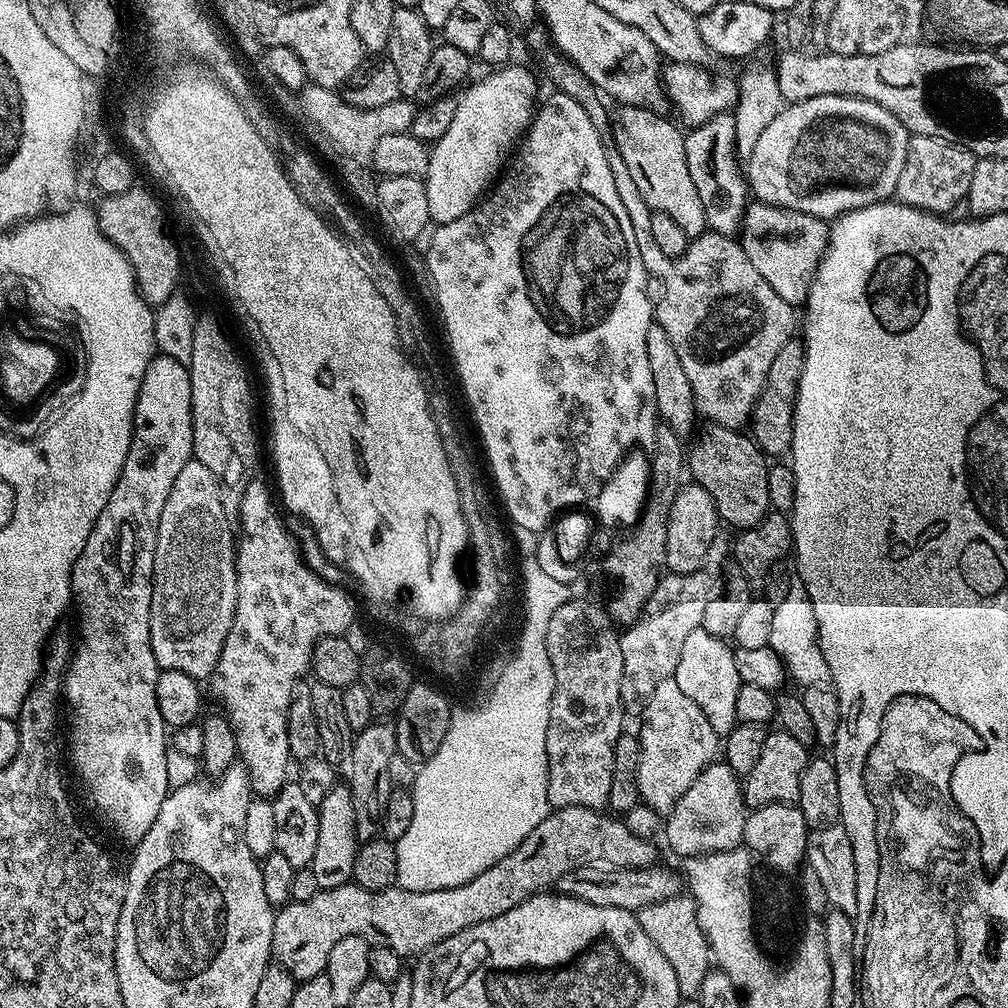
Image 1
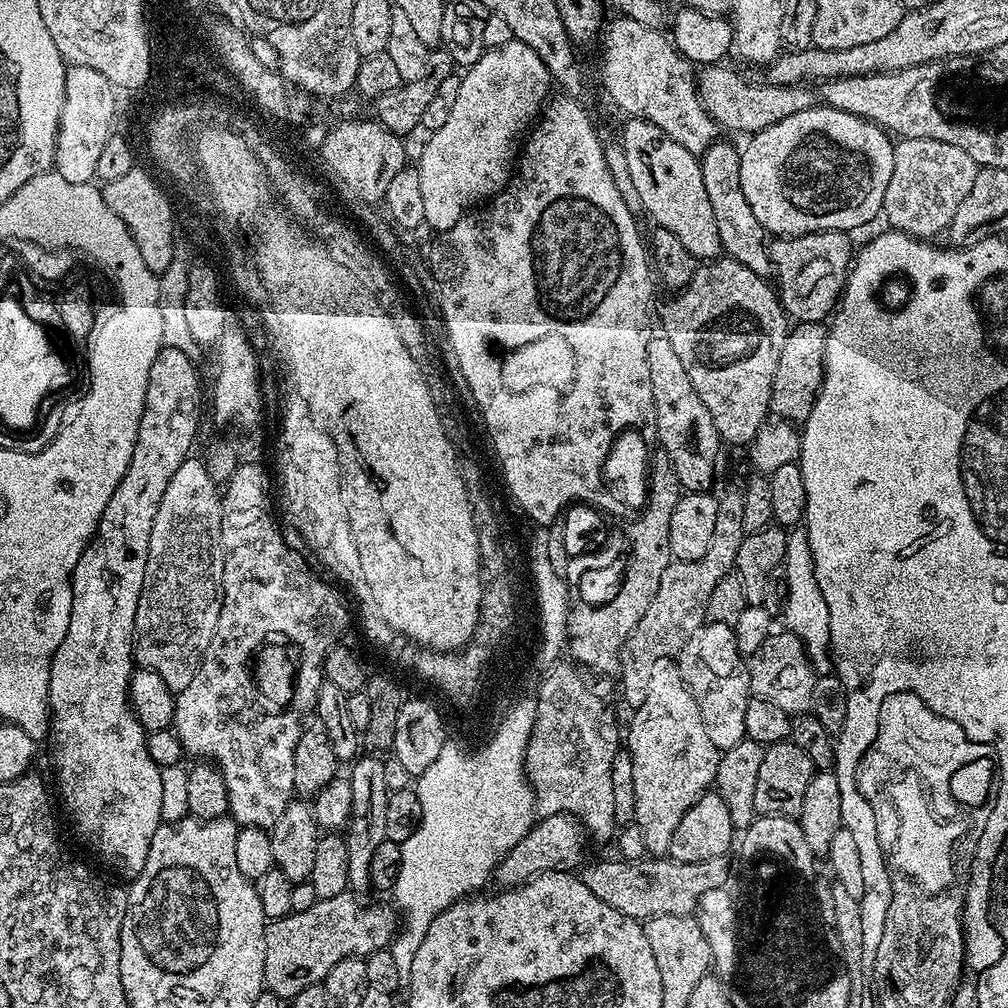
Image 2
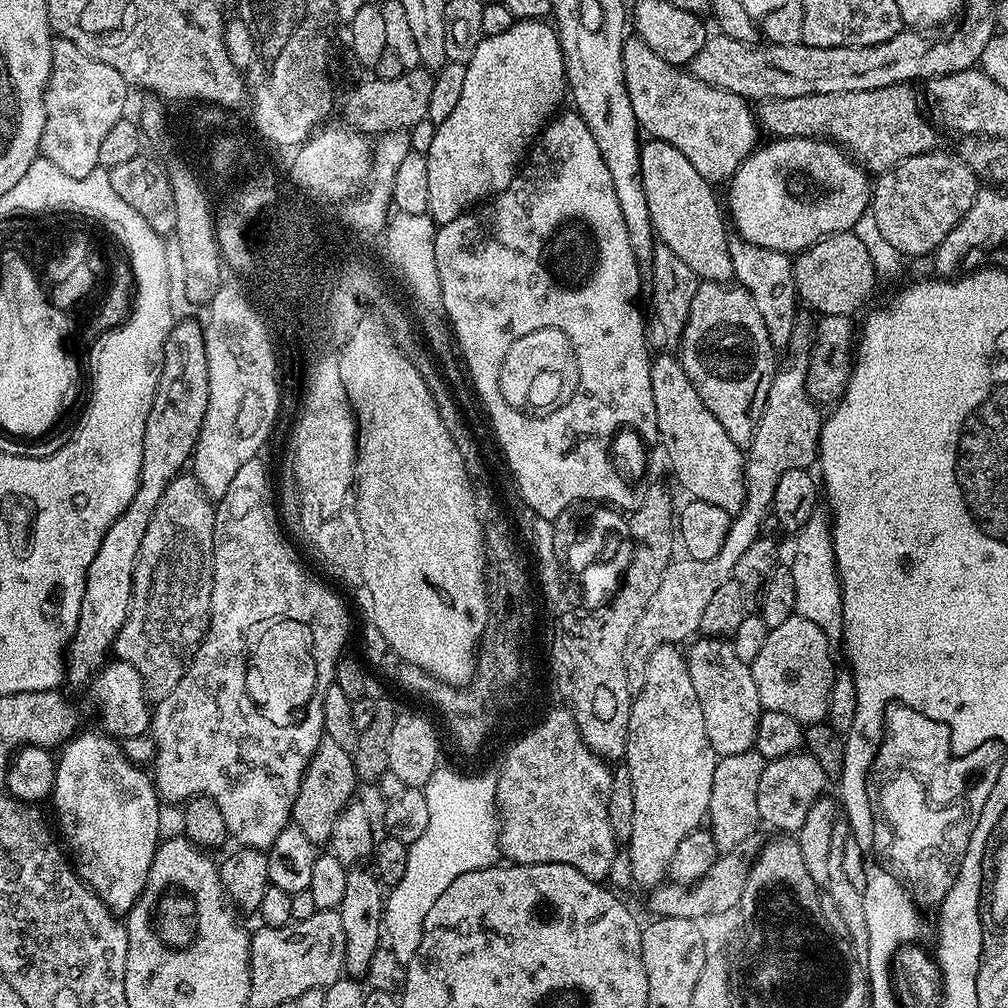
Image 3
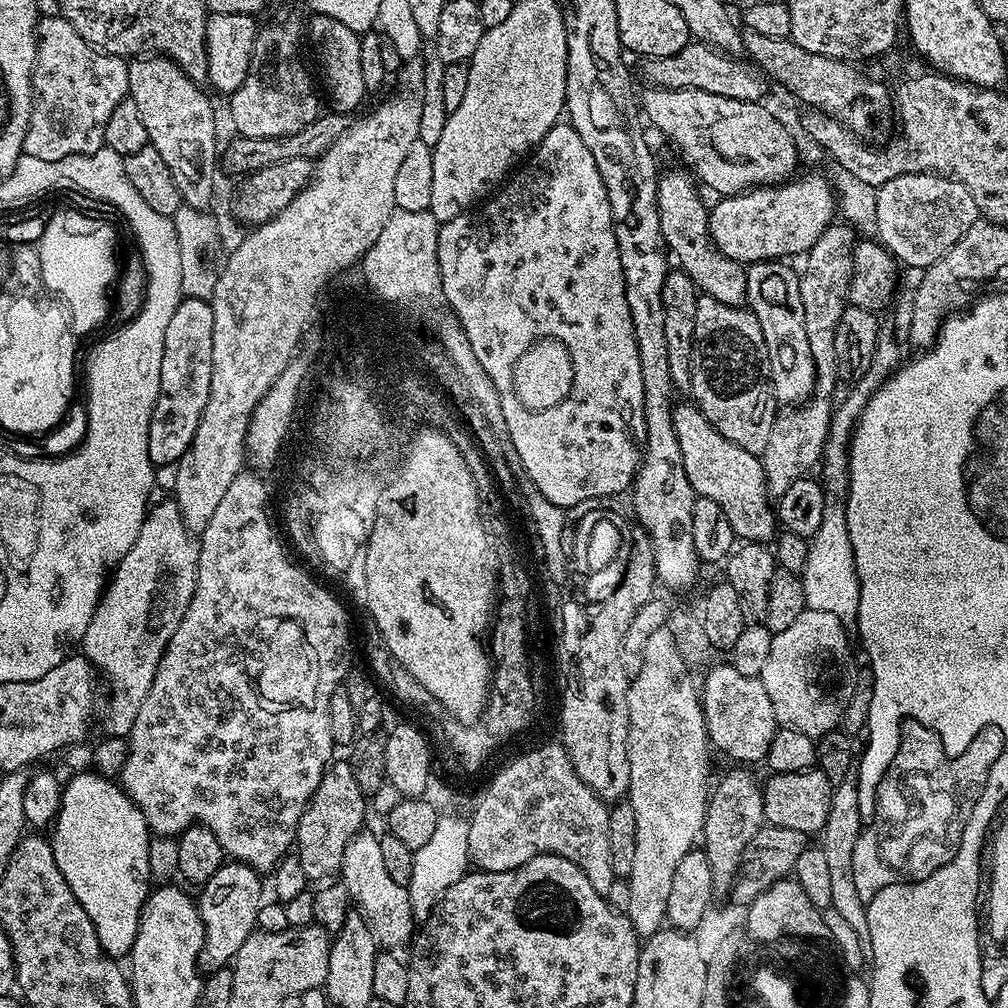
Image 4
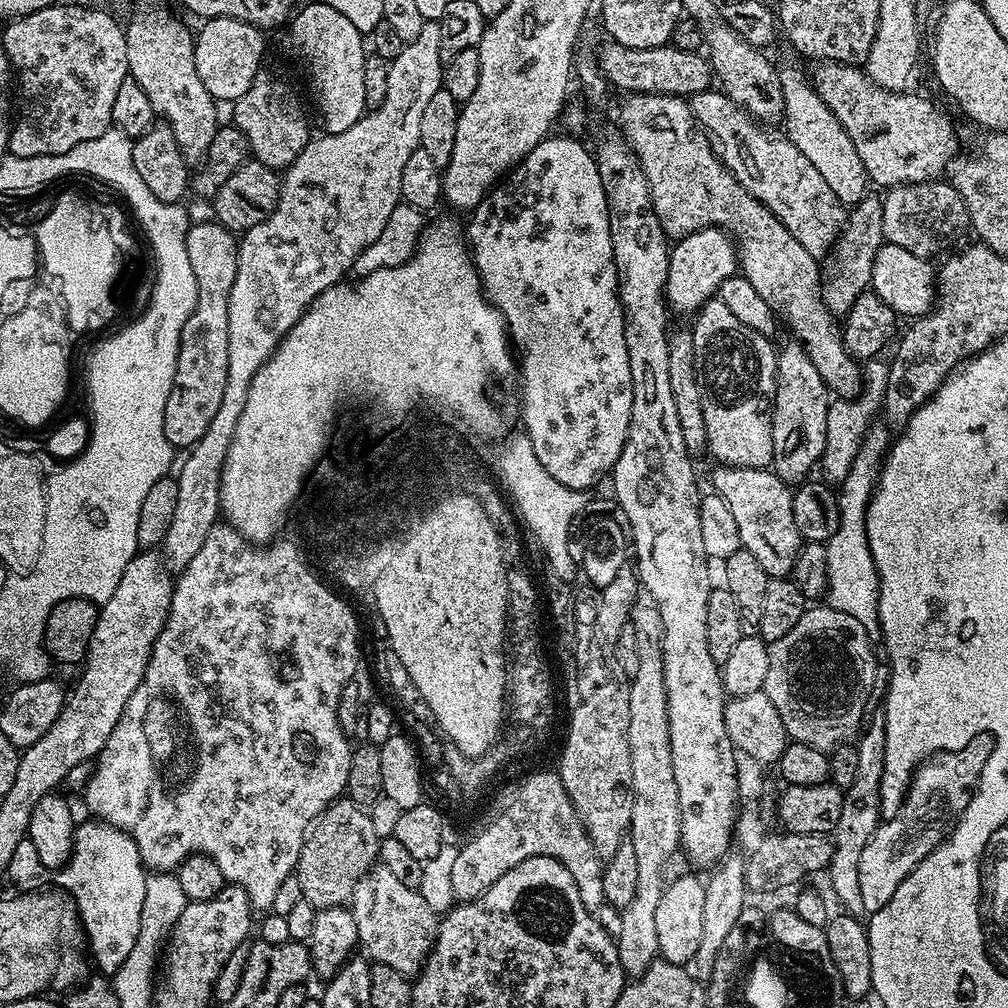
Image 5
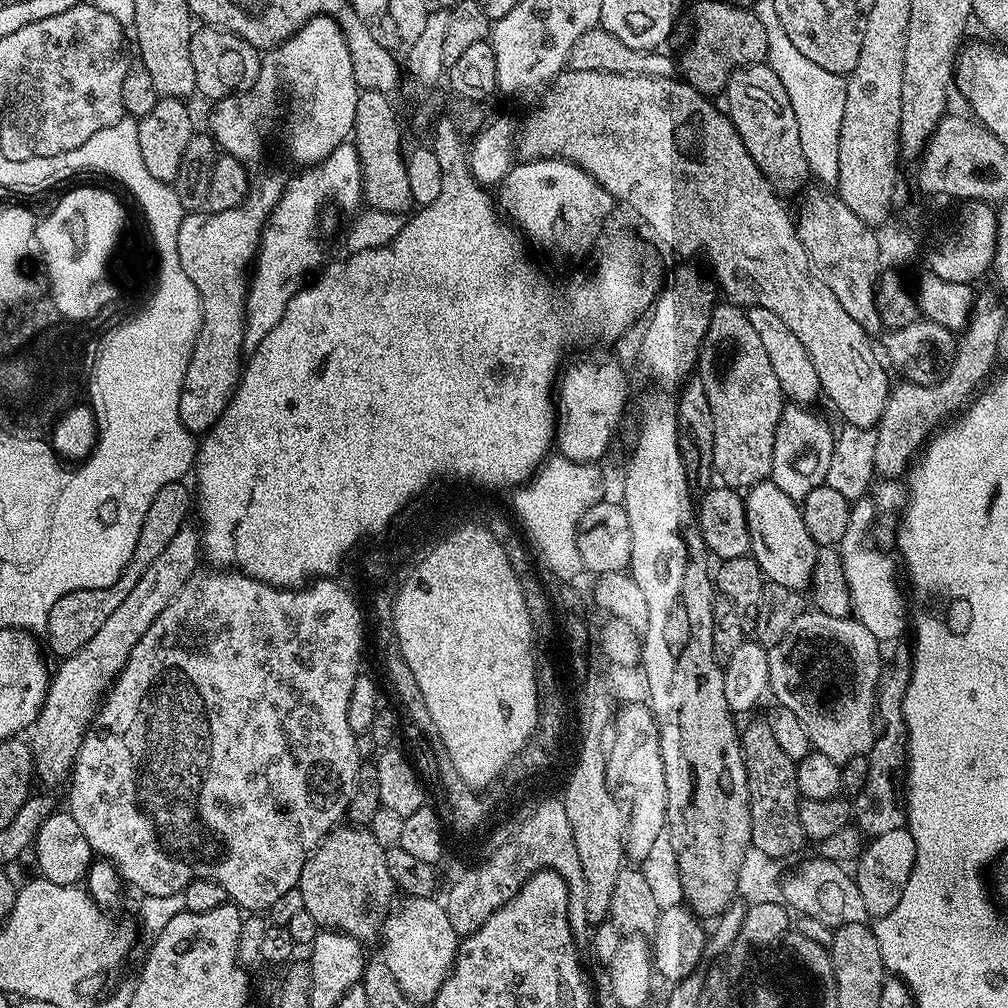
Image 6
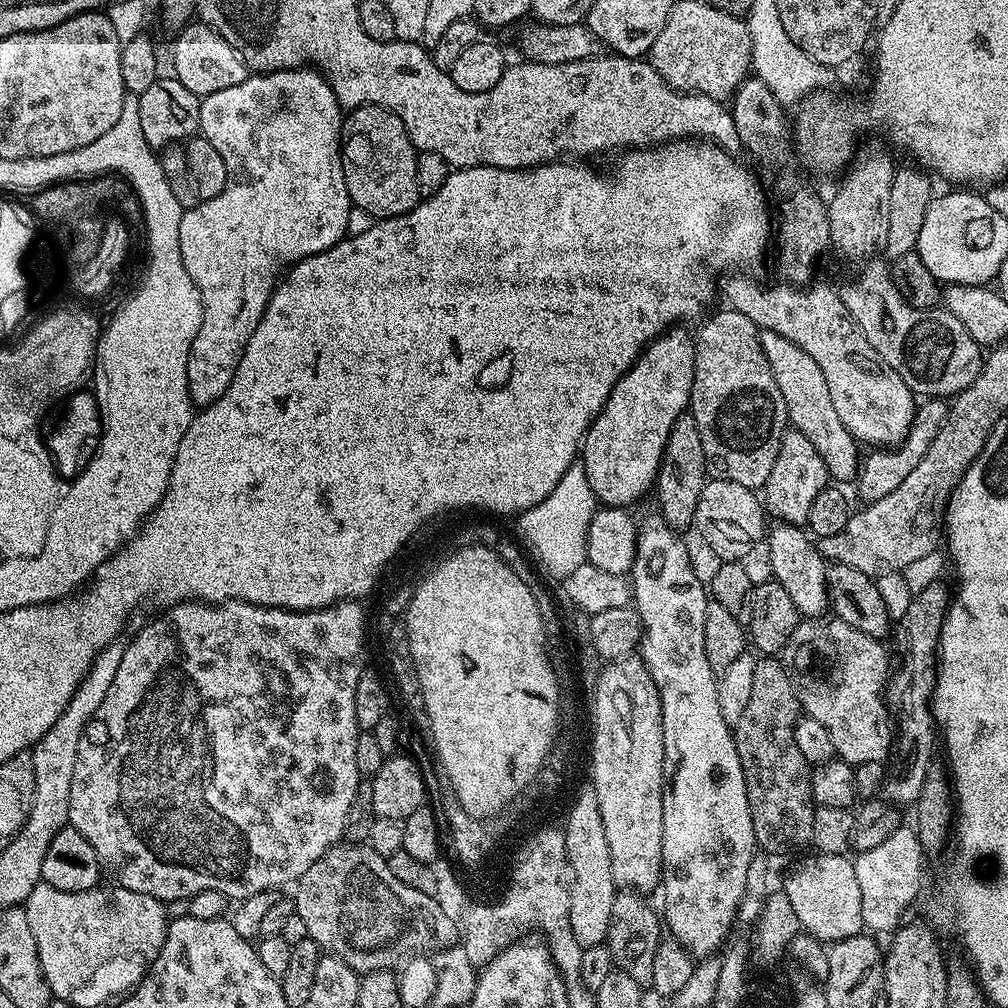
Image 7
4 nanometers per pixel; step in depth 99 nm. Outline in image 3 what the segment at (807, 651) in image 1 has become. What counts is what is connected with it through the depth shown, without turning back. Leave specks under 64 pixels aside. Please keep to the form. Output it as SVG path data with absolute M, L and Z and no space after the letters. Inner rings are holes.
M817 506L809 522L795 533L794 539L796 549L792 552L790 567L796 587L795 615L806 618L806 622L814 622L833 646L839 645L844 639L844 595L840 592L840 579L836 573L829 513Z

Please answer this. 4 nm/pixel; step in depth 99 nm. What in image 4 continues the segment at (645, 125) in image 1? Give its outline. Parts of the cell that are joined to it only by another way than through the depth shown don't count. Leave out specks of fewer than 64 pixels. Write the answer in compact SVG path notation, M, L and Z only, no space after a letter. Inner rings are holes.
M668 172L665 176L663 173L659 177L656 185L658 218L662 226L664 246L675 259L676 256L680 259L679 267L696 283L697 289L703 295L714 298L726 306L741 307L748 299L745 265L716 251L712 235L708 232L709 205L707 203L704 205L704 200L700 197L701 189L691 179L689 180L680 172Z

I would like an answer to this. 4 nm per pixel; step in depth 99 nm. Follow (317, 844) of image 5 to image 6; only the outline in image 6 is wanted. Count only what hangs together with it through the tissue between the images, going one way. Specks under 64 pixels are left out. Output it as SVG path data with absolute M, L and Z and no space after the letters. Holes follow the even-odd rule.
M337 826L321 840L304 863L298 885L302 890L304 909L314 917L317 926L324 930L345 932L361 942L376 940L381 935L382 914L393 907L392 895L398 892L395 882L390 878L390 870L386 870L385 851L385 845L379 844L367 827Z

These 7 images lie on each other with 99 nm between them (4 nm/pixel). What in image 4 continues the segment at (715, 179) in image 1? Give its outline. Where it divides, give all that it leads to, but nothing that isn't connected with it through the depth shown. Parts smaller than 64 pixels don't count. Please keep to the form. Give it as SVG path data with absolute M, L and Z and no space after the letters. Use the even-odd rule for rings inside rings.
M778 259L757 260L747 265L746 307L754 314L754 318L758 318L758 326L762 326L773 397L781 405L784 403L784 406L797 406L812 395L816 380L816 364L806 336L802 294L799 293L800 278L797 269L792 269L788 264L791 263Z

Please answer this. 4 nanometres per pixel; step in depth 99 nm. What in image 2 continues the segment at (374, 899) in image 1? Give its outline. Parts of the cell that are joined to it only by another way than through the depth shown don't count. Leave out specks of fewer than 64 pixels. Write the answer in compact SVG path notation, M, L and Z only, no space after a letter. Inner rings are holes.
M567 812L537 819L496 867L494 880L500 883L497 885L501 889L517 888L519 884L527 884L542 872L566 872L576 870L576 867L579 869L585 863L584 847L587 844L590 844L590 837L584 825ZM349 890L334 898L317 899L310 910L292 911L281 920L271 921L264 929L265 989L281 998L291 998L306 990L306 986L323 984L326 974L330 974L342 958L366 958L371 952L388 948L398 932L397 909L391 903L363 904L360 900L363 899Z

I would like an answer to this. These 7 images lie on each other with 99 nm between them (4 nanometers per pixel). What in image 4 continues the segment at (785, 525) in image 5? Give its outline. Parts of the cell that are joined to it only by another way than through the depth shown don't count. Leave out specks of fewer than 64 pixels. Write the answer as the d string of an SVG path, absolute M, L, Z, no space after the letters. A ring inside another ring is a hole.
M677 403L673 407L674 434L678 434L686 478L690 478L690 486L697 497L705 496L710 498L710 502L718 502L718 506L722 506L722 514L726 514L734 534L741 541L765 545L775 541L778 536L777 509L768 493L761 457L722 438L695 403L687 403Z

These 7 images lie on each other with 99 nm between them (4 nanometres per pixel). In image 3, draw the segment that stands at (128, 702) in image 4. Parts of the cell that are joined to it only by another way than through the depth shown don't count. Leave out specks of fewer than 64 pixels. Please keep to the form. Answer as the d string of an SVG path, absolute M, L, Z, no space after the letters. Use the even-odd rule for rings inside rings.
M191 474L175 476L166 486L146 534L142 534L142 546L132 571L132 597L122 630L118 630L114 645L115 659L130 662L144 679L147 695L153 701L160 700L184 677L186 661L208 633L208 618L212 614L212 547L214 546L213 501Z

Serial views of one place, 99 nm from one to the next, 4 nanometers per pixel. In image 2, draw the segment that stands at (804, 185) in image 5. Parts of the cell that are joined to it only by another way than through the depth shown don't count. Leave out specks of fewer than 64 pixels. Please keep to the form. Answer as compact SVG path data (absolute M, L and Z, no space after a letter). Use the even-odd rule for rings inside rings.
M625 16L616 18L611 24L612 21L603 29L602 39L598 44L600 80L604 83L609 98L625 112L625 117L650 122L658 126L662 134L670 134L670 138L674 138L678 146L686 146L690 154L698 158L703 156L705 150L718 139L718 125L712 121L710 114L706 114L700 101L700 91L696 88L697 69L672 45L671 39L661 29L642 26L642 22L634 22Z

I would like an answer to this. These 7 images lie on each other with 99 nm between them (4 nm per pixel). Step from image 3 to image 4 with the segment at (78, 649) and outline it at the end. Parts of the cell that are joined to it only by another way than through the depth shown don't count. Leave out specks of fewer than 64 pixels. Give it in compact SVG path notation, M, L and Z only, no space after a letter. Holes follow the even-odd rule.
M181 299L178 310L174 310L162 342L160 393L152 405L148 423L148 449L156 466L175 466L188 453L189 446L194 442L194 430L198 430L198 422L202 422L202 410L206 410L206 398L210 398L214 314L207 299L188 299Z

